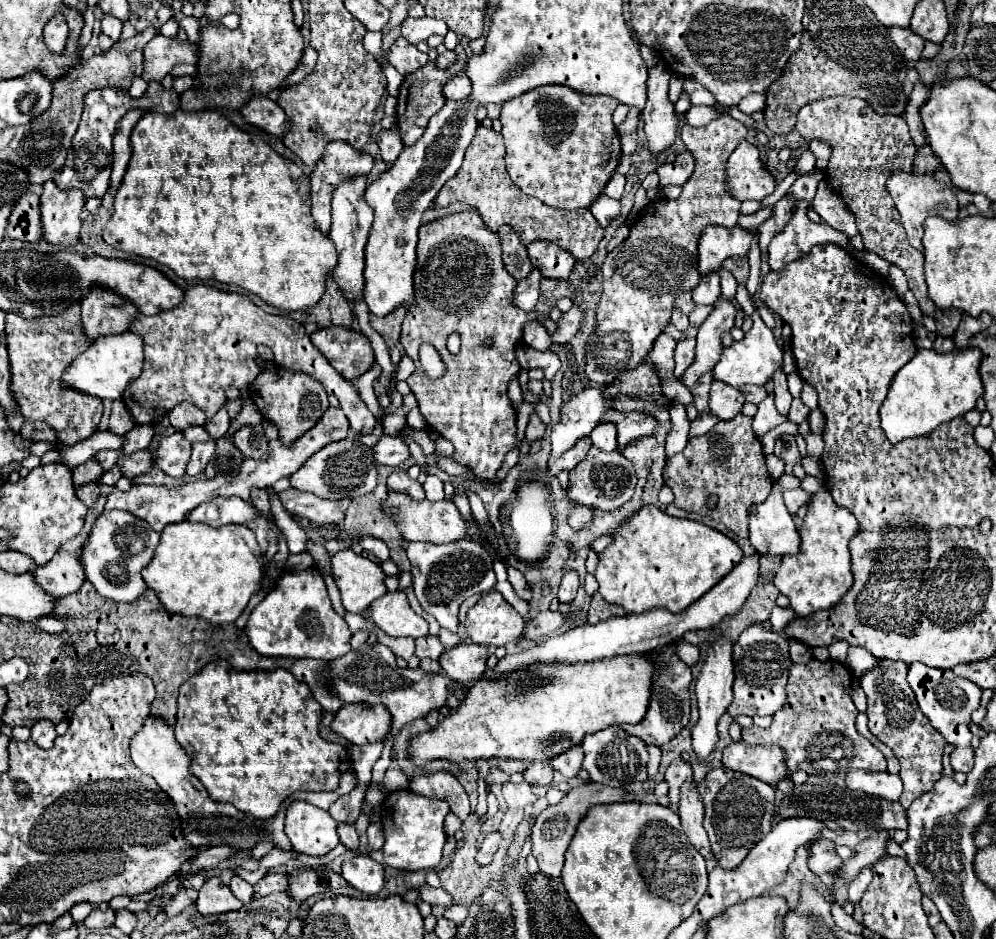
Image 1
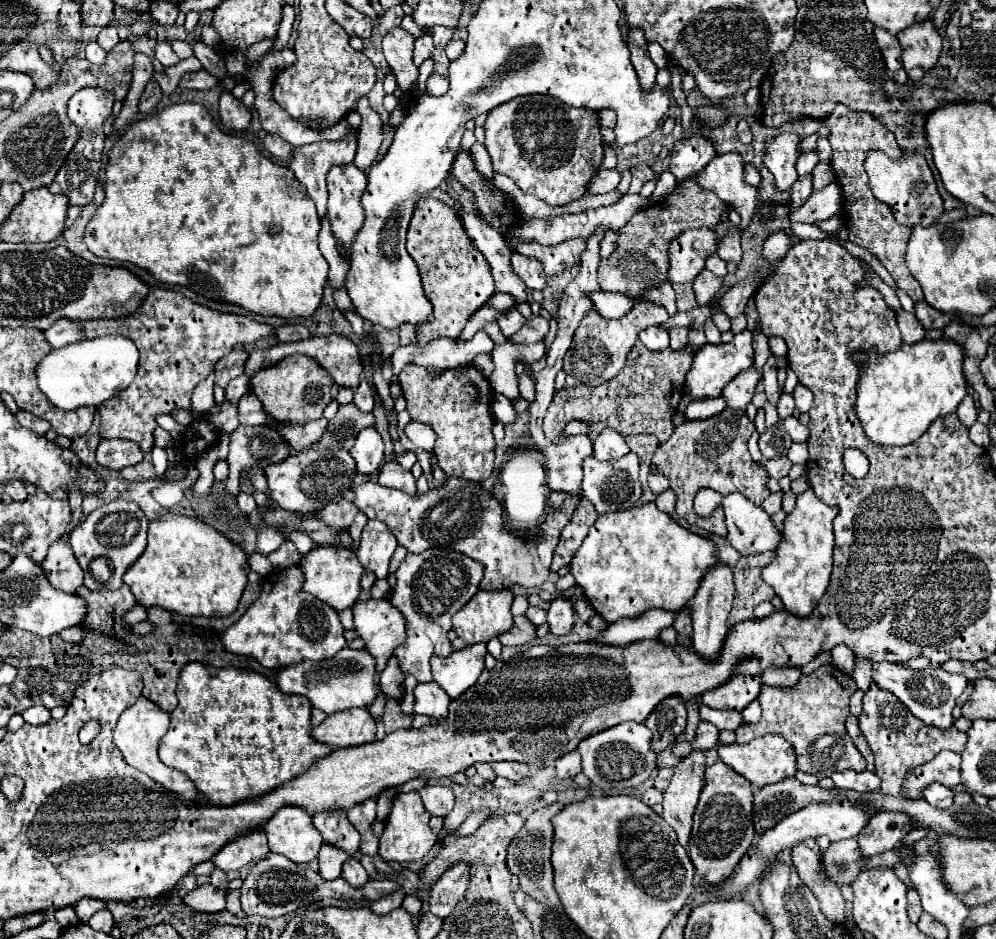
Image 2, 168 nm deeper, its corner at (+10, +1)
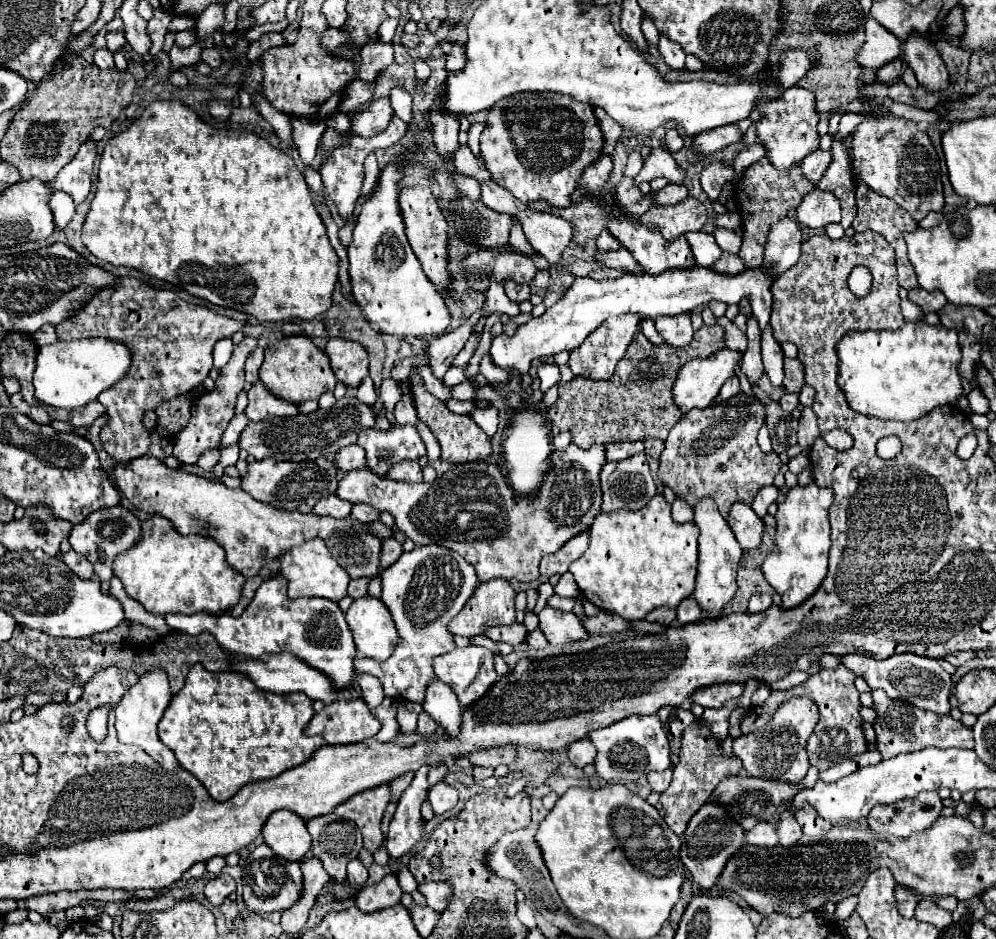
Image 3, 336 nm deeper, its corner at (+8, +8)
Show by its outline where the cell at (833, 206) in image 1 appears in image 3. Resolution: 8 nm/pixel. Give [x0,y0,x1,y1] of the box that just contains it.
[817,138,857,230]

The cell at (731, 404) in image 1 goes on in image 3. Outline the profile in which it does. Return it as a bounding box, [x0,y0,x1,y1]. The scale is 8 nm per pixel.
[741,316,763,384]

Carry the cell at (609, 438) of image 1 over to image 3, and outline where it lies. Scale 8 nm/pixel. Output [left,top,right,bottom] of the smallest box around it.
[605,442,643,462]

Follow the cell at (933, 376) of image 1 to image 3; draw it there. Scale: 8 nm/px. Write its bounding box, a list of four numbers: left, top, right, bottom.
[837,322,963,422]

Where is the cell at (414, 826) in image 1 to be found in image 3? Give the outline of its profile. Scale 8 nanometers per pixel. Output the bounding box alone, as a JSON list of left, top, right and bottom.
[387,766,429,858]

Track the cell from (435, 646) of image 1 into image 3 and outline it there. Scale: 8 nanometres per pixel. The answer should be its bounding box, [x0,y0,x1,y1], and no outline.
[355,544,479,702]

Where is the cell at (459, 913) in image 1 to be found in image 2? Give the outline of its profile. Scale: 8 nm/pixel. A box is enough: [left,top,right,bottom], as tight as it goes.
[429,865,469,919]

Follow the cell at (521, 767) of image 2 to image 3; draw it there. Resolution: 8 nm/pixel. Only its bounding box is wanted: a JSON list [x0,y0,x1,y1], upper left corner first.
[469,748,517,766]

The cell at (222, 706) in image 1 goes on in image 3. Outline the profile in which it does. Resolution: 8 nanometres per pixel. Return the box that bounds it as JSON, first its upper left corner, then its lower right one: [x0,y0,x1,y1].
[159,664,325,802]

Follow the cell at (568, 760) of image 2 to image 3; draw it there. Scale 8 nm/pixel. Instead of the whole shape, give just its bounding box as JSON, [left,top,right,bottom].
[567,738,595,768]

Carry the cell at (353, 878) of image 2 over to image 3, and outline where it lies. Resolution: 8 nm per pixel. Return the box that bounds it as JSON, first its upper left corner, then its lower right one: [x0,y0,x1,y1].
[347,860,367,884]

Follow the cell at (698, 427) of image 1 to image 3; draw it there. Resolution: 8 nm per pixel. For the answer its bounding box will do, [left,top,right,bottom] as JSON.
[715,376,741,404]

